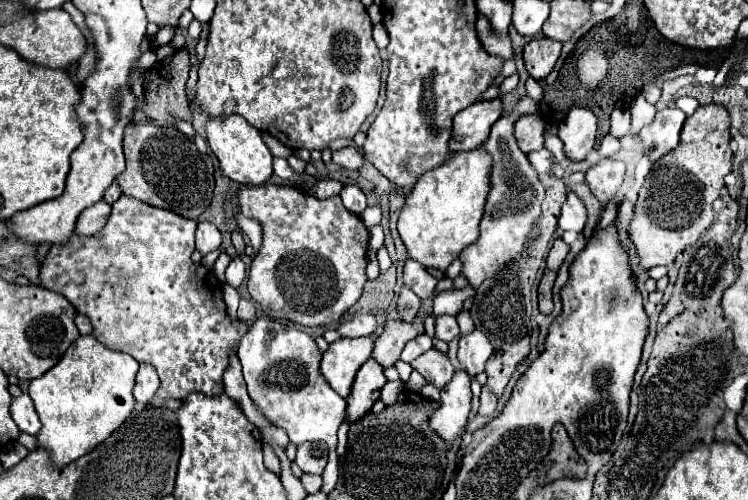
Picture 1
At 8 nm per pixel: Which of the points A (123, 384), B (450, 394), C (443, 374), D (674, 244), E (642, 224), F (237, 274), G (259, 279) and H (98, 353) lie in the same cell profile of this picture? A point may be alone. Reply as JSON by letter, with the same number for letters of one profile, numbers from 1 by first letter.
{"A":1,"B":2,"C":3,"D":4,"E":4,"F":5,"G":6,"H":1}

